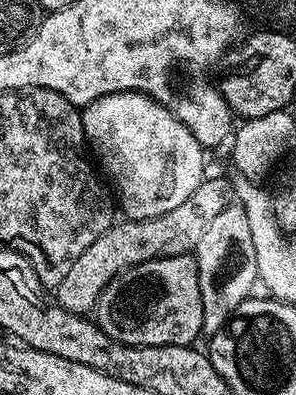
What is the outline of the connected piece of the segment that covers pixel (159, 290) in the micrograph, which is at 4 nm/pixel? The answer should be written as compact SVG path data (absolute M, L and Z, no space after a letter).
M195 254L151 259L145 263L128 267L121 275L115 275L98 297L94 308L94 322L101 331L106 333L108 338L128 346L186 346L195 344L195 339L201 338L204 330Z

